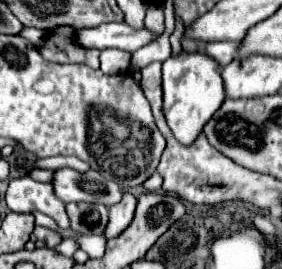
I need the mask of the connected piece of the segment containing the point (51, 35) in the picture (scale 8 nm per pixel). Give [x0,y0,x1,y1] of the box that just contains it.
[38,27,100,69]

